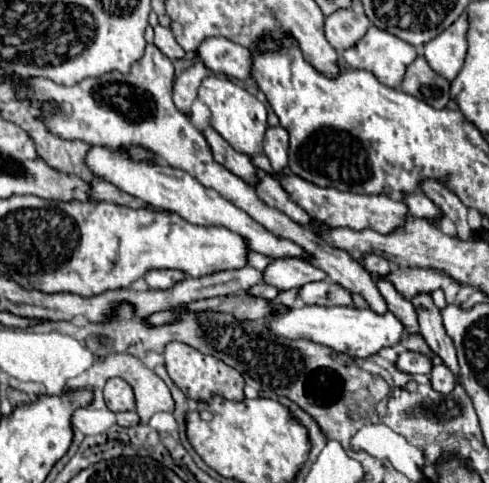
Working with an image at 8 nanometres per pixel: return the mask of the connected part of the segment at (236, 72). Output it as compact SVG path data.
M222 36L206 38L198 46L198 54L202 62L214 72L224 72L226 76L234 76L240 80L252 76L252 52Z

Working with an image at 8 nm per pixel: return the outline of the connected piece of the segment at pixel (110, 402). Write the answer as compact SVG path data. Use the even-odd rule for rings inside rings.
M110 378L104 386L104 400L112 412L134 410L134 392L122 378Z

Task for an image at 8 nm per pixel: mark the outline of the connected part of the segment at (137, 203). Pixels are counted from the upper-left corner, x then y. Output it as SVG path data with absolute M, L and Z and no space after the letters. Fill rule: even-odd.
M98 182L96 186L92 184L90 196L94 200L98 200L98 202L114 202L114 204L120 204L120 206L130 206L130 208L142 208L142 206L146 206L146 202L142 202L140 198L134 198L134 196L122 192L122 190L118 190L110 182Z

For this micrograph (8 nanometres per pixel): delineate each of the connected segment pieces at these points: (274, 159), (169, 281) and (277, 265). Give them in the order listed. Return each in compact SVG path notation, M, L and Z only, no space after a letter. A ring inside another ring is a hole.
M282 126L266 130L264 136L264 154L272 162L274 172L280 172L288 164L288 132Z
M150 270L144 276L146 284L154 290L170 290L170 286L176 286L178 282L182 282L182 278L186 278L186 274L182 274L180 270Z
M280 258L264 270L264 282L280 290L302 288L304 284L318 280L326 280L326 272L302 258Z

